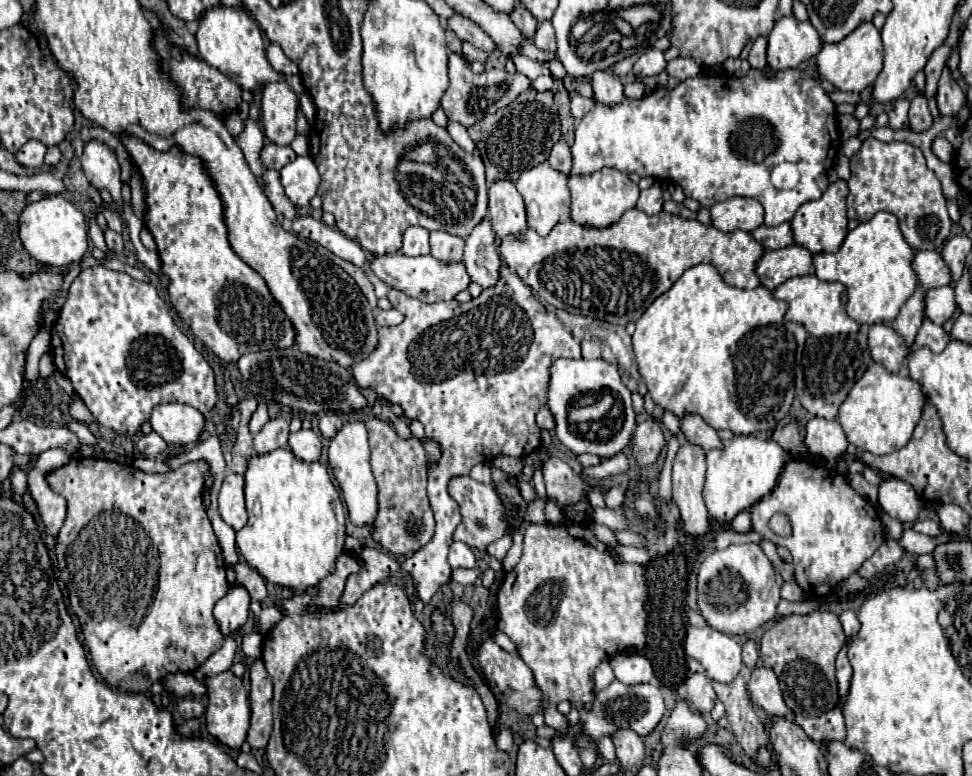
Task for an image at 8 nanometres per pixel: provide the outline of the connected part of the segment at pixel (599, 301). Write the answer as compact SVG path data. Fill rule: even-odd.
M636 208L628 210L618 224L604 230L584 228L572 220L560 222L552 228L552 232L542 238L532 228L522 232L520 236L506 236L496 238L498 242L498 254L502 264L506 264L510 270L516 272L518 278L524 280L526 286L532 288L532 292L552 304L554 308L562 308L570 314L580 314L588 318L606 320L612 324L626 326L628 322L636 322L646 308L664 292L670 290L670 286L692 266L698 266L702 262L712 264L728 284L738 288L756 288L760 284L756 270L756 262L762 258L764 248L758 244L752 234L736 230L736 232L720 232L712 224L702 224L698 220L686 220L668 212L660 212L656 216L648 216Z

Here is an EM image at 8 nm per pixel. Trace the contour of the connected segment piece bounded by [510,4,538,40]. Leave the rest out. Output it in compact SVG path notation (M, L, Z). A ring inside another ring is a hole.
M518 4L518 6L510 12L510 20L528 36L528 40L532 40L538 22L536 22L536 18L534 18L522 4Z

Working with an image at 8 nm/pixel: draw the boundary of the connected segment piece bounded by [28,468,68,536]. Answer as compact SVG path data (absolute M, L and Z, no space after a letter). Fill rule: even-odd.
M36 468L28 472L28 492L38 504L46 532L56 536L66 520L66 508L68 508L66 500L52 490L52 486L48 484L48 474Z

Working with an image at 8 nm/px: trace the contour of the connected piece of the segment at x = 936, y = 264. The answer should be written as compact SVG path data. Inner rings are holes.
M916 252L914 256L914 270L918 274L918 280L924 288L936 288L952 284L952 274L940 252Z

